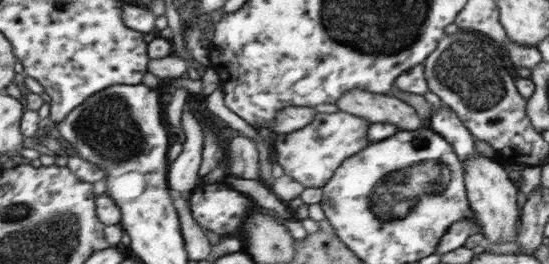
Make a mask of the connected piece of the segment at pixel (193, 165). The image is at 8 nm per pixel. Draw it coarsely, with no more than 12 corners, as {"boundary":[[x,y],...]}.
{"boundary":[[192,94],[181,109],[181,152],[168,182],[189,204],[201,182],[202,130],[191,113]]}

